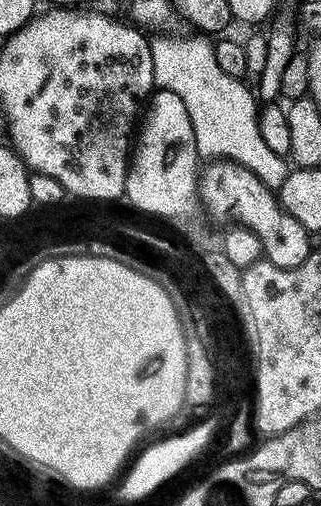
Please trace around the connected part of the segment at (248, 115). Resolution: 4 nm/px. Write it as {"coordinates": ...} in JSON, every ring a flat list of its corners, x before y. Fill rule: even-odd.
{"coordinates":[[160,34,149,41,154,62,154,86,178,94,185,102,200,156,206,160,225,158,236,161,251,169,268,188,278,190,286,181,290,164,285,157,272,152,260,134,260,108,251,87,249,90,245,81,221,69,215,45,207,37,176,38,168,35,172,34]]}

